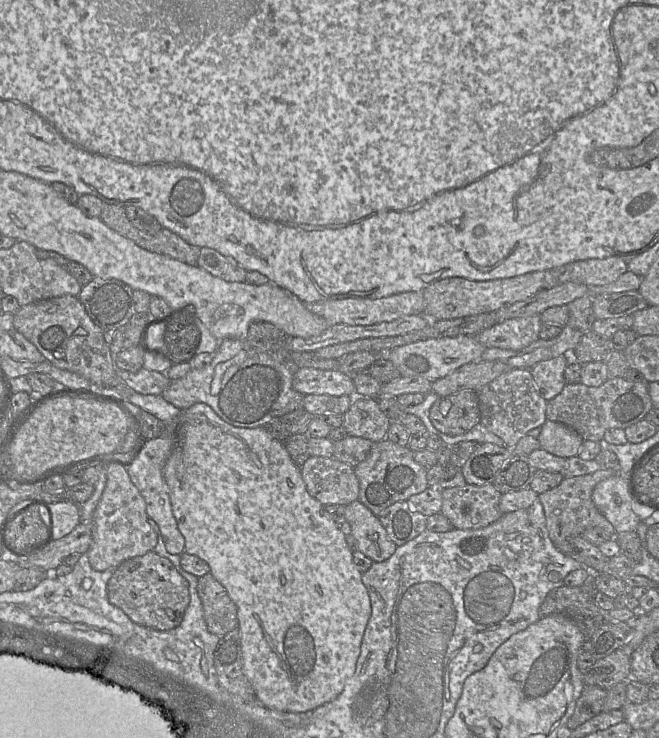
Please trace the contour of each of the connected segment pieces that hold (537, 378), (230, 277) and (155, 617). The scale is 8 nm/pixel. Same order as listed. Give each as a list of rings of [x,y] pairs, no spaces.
[[[560,355],[540,361],[530,369],[536,389],[546,401],[557,396],[566,385],[564,370],[569,358],[571,357]]]
[[[213,248],[200,249],[197,266],[227,282],[246,282],[247,271],[240,265],[231,264],[227,257]]]
[[[154,551],[122,562],[108,581],[111,604],[120,608],[133,622],[159,631],[177,627],[188,606],[189,584],[167,558]]]

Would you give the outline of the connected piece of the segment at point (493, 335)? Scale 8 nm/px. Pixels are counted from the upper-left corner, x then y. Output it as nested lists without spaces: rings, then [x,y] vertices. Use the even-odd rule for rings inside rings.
[[[540,315],[511,318],[476,335],[487,348],[522,350],[537,339],[542,326]]]

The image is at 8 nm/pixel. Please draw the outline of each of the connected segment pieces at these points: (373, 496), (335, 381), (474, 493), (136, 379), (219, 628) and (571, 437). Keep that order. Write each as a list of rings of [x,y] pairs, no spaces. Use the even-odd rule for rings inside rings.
[[[385,438],[373,443],[367,457],[354,467],[359,480],[358,500],[374,515],[379,516],[392,504],[407,501],[429,487],[427,469],[415,461],[413,454],[407,446],[398,445]]]
[[[295,368],[293,387],[302,395],[349,395],[356,397],[353,376],[339,370]]]
[[[466,483],[464,486],[443,489],[440,513],[451,522],[455,529],[483,528],[502,516],[499,509],[501,495],[493,484],[477,486]]]
[[[116,368],[116,374],[132,390],[144,395],[162,395],[171,380],[167,373],[141,368],[137,372],[129,372]]]
[[[210,572],[198,578],[197,591],[211,633],[222,637],[237,627],[237,607]]]
[[[546,420],[538,436],[540,448],[565,459],[578,455],[582,437],[561,422]]]

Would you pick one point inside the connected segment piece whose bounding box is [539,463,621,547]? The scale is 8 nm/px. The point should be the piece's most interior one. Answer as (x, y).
(569, 510)

